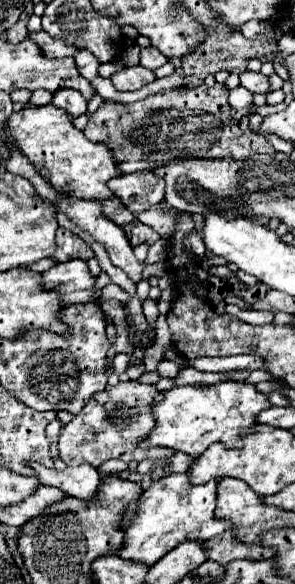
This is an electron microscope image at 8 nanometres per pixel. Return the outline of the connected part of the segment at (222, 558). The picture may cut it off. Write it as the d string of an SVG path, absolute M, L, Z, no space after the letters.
M226 530L210 540L206 540L206 550L208 550L208 558L216 560L220 564L228 564L232 560L266 560L266 558L274 558L274 548L270 546L262 546L262 544L244 544L240 540L234 538L234 530Z

